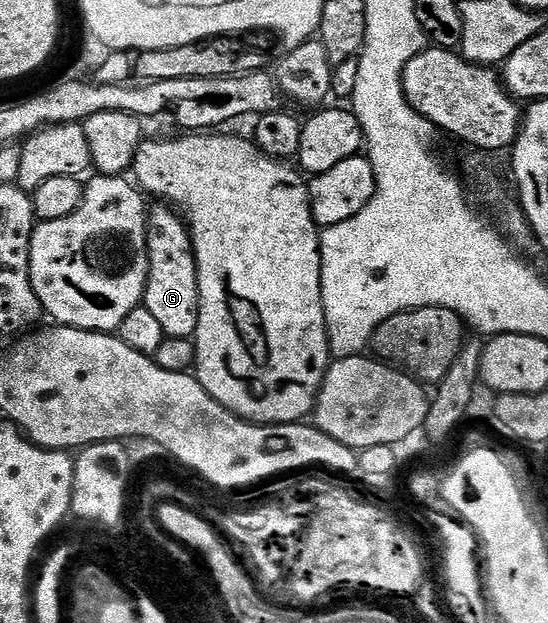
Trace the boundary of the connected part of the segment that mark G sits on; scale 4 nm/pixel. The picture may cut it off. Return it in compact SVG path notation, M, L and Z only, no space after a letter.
M167 206L155 207L147 214L149 278L143 304L161 322L166 337L191 338L197 330L199 317L199 279L191 234L187 231L184 217L178 211Z

